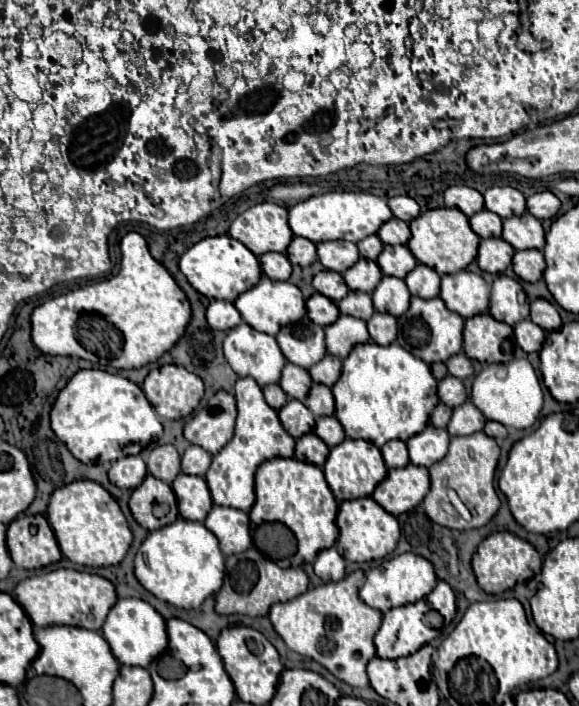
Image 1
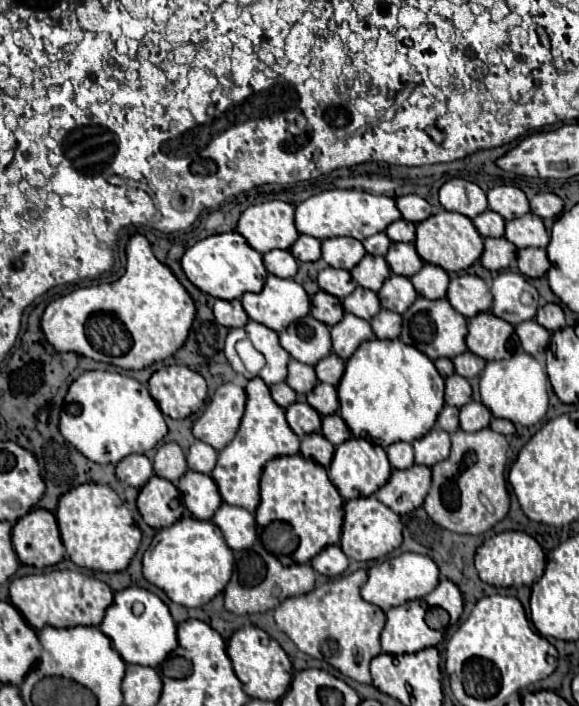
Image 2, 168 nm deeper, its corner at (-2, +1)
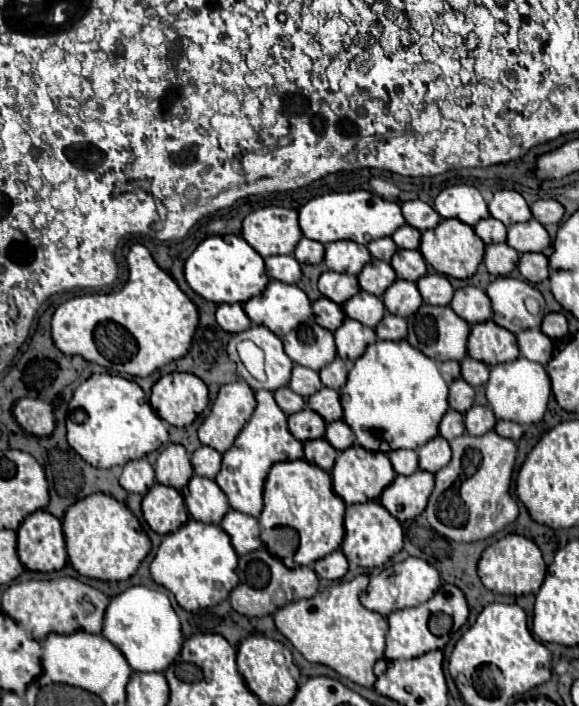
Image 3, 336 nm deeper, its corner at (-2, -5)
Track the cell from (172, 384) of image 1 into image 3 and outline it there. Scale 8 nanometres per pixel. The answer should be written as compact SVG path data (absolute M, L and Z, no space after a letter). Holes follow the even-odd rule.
M168 373L160 377L150 395L156 415L174 427L190 425L208 405L208 389L192 373Z

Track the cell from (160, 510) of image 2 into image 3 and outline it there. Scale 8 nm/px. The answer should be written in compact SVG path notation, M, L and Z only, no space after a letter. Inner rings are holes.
M156 483L144 495L142 513L148 525L160 535L174 533L190 519L182 495L174 487L160 485L160 483Z

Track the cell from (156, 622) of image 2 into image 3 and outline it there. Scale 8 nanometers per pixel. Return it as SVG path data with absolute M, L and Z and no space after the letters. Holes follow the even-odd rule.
M144 585L130 587L112 597L106 609L102 635L122 651L134 671L164 671L176 659L184 641L180 619L172 609L170 599L162 591Z

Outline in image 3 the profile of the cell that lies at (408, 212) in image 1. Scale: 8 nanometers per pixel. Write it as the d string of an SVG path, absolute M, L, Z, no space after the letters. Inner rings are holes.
M406 201L406 203L402 203L402 213L404 213L406 223L416 227L418 231L434 229L442 221L442 217L434 211L434 207L424 203L424 201Z

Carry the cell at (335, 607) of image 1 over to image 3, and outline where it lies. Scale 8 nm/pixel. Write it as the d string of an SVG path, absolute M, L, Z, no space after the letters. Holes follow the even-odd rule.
M358 575L350 581L333 582L328 589L318 591L310 599L298 599L278 609L274 615L278 631L312 663L322 663L338 675L372 687L376 681L374 663L384 657L388 621L362 607L360 593L368 587L368 575Z

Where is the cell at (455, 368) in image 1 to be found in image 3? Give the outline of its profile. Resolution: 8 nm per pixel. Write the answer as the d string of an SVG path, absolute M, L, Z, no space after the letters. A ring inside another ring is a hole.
M466 357L462 363L462 377L470 383L470 385L484 385L490 377L490 367L482 361L476 361L476 359L470 359Z

